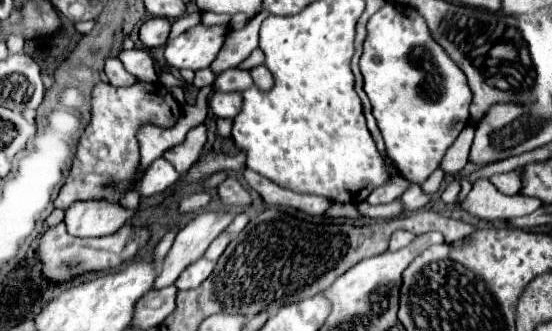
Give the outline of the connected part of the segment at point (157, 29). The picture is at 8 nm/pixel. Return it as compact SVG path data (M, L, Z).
M152 17L152 19L144 21L140 27L140 41L150 49L166 45L168 35L170 35L170 21L168 19Z

